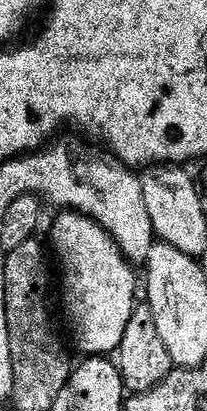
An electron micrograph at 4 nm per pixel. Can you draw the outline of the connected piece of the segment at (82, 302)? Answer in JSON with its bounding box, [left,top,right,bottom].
[52,211,139,357]

